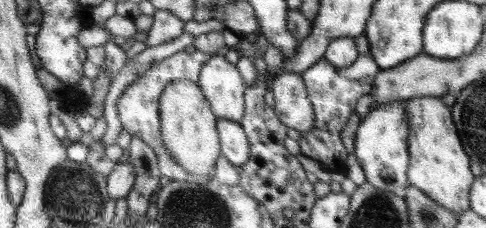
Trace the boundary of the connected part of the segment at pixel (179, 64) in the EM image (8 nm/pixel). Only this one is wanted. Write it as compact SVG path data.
M184 50L177 55L161 61L151 69L147 70L141 78L131 87L125 91L125 95L121 96L118 102L118 113L120 119L124 124L130 135L141 137L143 141L147 142L158 153L160 159L160 168L162 175L171 179L171 181L191 180L191 174L185 170L185 166L173 156L173 152L167 148L165 138L163 138L163 124L162 123L162 97L165 90L178 79L189 78L194 82L198 82L201 68L207 63L211 55L202 52Z

